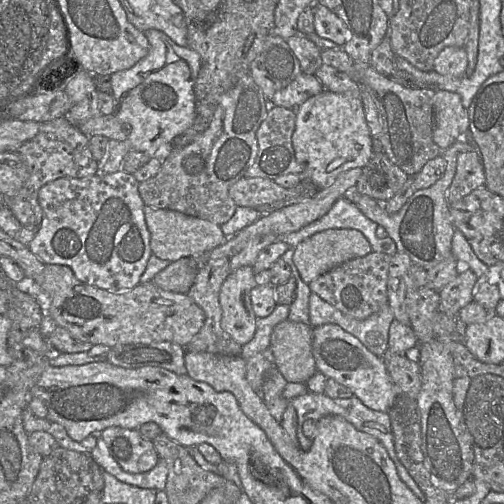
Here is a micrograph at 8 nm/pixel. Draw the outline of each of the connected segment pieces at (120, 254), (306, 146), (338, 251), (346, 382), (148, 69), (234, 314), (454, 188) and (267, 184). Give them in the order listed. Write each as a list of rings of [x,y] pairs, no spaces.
[[[120,170],[81,179],[59,178],[39,190],[38,200],[43,220],[28,247],[45,265],[68,266],[78,280],[110,292],[127,291],[140,284],[152,250],[145,220],[145,203],[139,193],[139,182],[133,174]]]
[[[324,90],[297,107],[295,112],[296,124],[292,144],[297,161],[304,167],[300,176],[310,178],[319,190],[332,185],[342,172],[353,168],[364,168],[374,155],[374,140],[366,122],[361,97]]]
[[[334,228],[318,232],[300,242],[294,249],[293,261],[302,280],[309,284],[334,267],[354,258],[366,256],[370,252],[371,245],[359,230]]]
[[[337,324],[313,328],[312,352],[318,372],[351,389],[353,395],[370,409],[388,412],[400,395],[400,389],[391,379],[383,358],[373,354],[358,338]]]
[[[149,29],[144,34],[149,42],[148,54],[131,68],[111,74],[115,99],[114,115],[122,124],[131,125],[127,140],[132,150],[160,158],[164,147],[169,145],[174,137],[188,129],[195,119],[194,84],[201,69],[201,57],[188,46],[177,45],[159,30]]]
[[[243,266],[230,272],[219,294],[222,328],[242,346],[252,340],[256,331],[257,317],[250,294],[256,285],[252,266]]]
[[[475,150],[460,153],[456,173],[447,192],[447,202],[453,205],[472,191],[485,187],[486,176],[481,156]]]
[[[243,177],[229,188],[229,195],[237,206],[257,207],[283,200],[288,189],[269,178]]]

